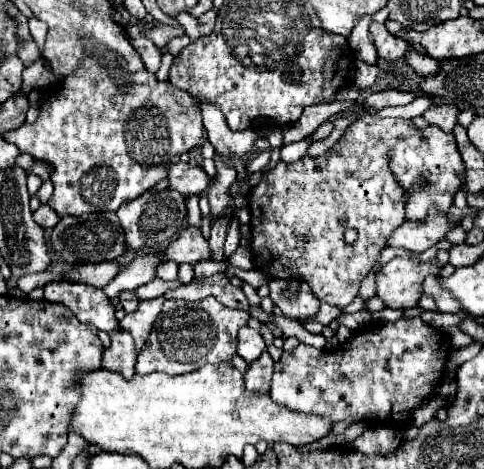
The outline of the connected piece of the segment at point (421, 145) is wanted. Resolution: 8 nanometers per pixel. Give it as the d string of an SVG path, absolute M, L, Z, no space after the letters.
M433 125L427 129L419 129L409 139L397 141L395 149L389 155L389 163L397 181L403 185L403 189L409 195L409 201L407 201L409 221L425 219L429 207L447 211L449 205L453 203L455 193L463 185L463 177L465 177L465 167L457 151L453 133L445 133L443 129L437 129Z

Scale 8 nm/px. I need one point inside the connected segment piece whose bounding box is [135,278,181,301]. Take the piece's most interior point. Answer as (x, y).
(157, 287)

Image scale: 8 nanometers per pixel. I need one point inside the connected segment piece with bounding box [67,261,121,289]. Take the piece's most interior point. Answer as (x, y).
(99, 275)

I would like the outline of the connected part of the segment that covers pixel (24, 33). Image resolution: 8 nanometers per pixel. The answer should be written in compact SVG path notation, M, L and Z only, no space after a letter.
M9 9L15 17L17 17L17 21L19 21L19 35L21 35L21 49L19 49L19 59L23 61L23 65L25 67L29 67L29 65L33 65L41 55L39 55L39 49L37 49L37 45L35 45L35 41L31 39L31 35L29 35L29 29L27 29L27 17L19 11L19 9Z

